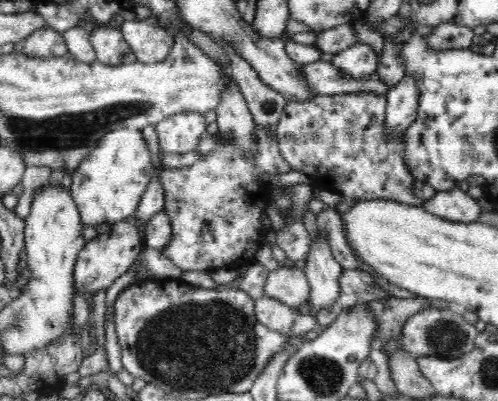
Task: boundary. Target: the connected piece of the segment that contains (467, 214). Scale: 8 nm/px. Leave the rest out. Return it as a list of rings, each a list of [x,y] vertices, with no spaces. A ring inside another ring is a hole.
[[[460,189],[438,191],[430,199],[425,200],[422,209],[452,222],[474,222],[482,214],[482,208],[477,200]]]

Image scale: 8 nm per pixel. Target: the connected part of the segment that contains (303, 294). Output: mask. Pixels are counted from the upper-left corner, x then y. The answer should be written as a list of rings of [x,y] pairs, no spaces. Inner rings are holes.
[[[279,267],[269,272],[264,284],[264,295],[296,308],[309,300],[310,285],[302,269]]]

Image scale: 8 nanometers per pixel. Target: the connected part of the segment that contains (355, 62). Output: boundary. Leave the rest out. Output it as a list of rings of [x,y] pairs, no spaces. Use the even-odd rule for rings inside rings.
[[[360,42],[336,53],[331,61],[344,75],[361,79],[377,72],[378,59],[379,56],[368,44]]]

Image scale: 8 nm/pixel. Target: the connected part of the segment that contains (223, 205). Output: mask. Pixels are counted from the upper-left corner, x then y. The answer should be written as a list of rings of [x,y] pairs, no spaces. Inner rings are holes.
[[[256,126],[254,141],[258,154],[254,160],[247,160],[245,152],[233,146],[233,138],[228,134],[218,133],[218,148],[212,154],[206,154],[196,164],[180,169],[162,166],[159,178],[164,190],[166,215],[170,217],[173,235],[170,244],[160,250],[180,271],[206,271],[213,269],[233,269],[237,266],[249,266],[256,261],[256,253],[265,245],[268,230],[262,224],[262,217],[271,198],[273,187],[265,182],[269,174],[286,174],[292,171],[290,165],[280,155],[277,137],[262,126]]]

